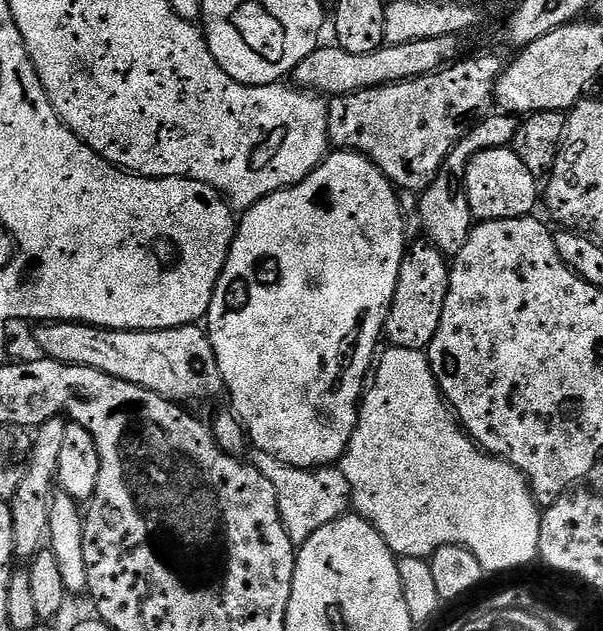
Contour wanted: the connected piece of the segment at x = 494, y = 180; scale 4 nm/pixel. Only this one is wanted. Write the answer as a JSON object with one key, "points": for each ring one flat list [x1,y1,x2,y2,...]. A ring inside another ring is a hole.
{"points":[[511,146,495,147,479,151,468,162,464,184,470,201,473,220,485,219,523,219,531,216,538,203,538,187,536,191,537,176,522,165,520,154]]}

